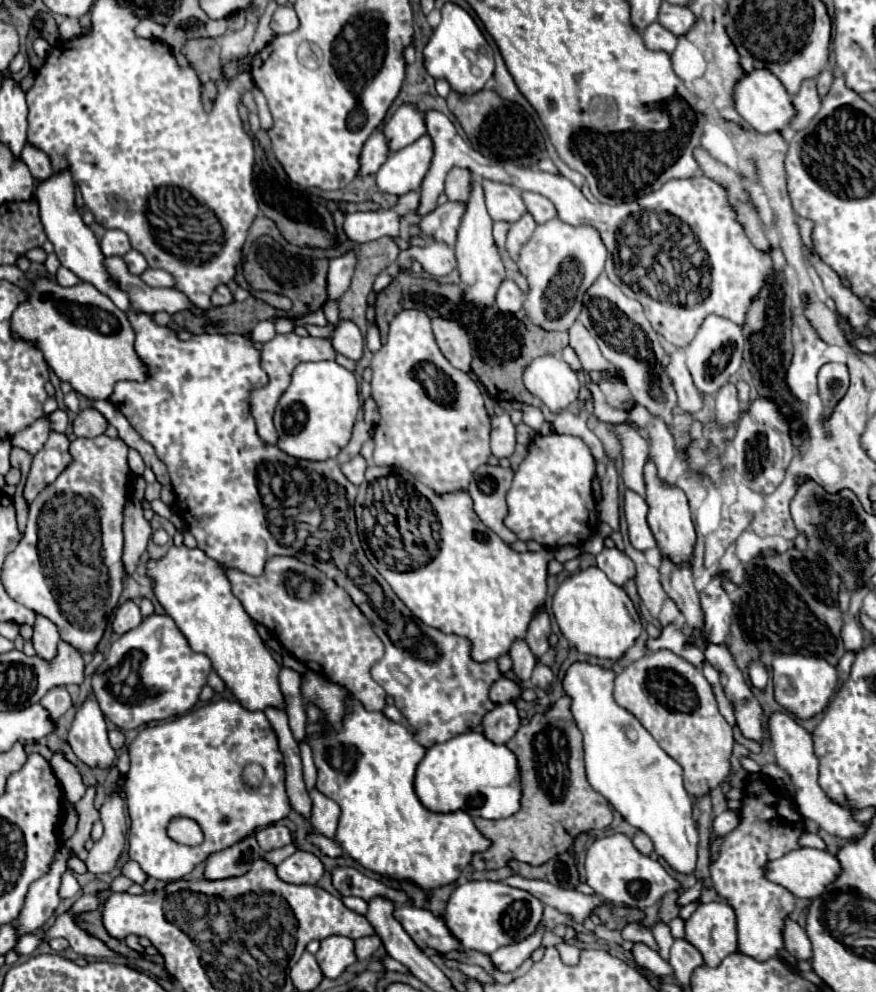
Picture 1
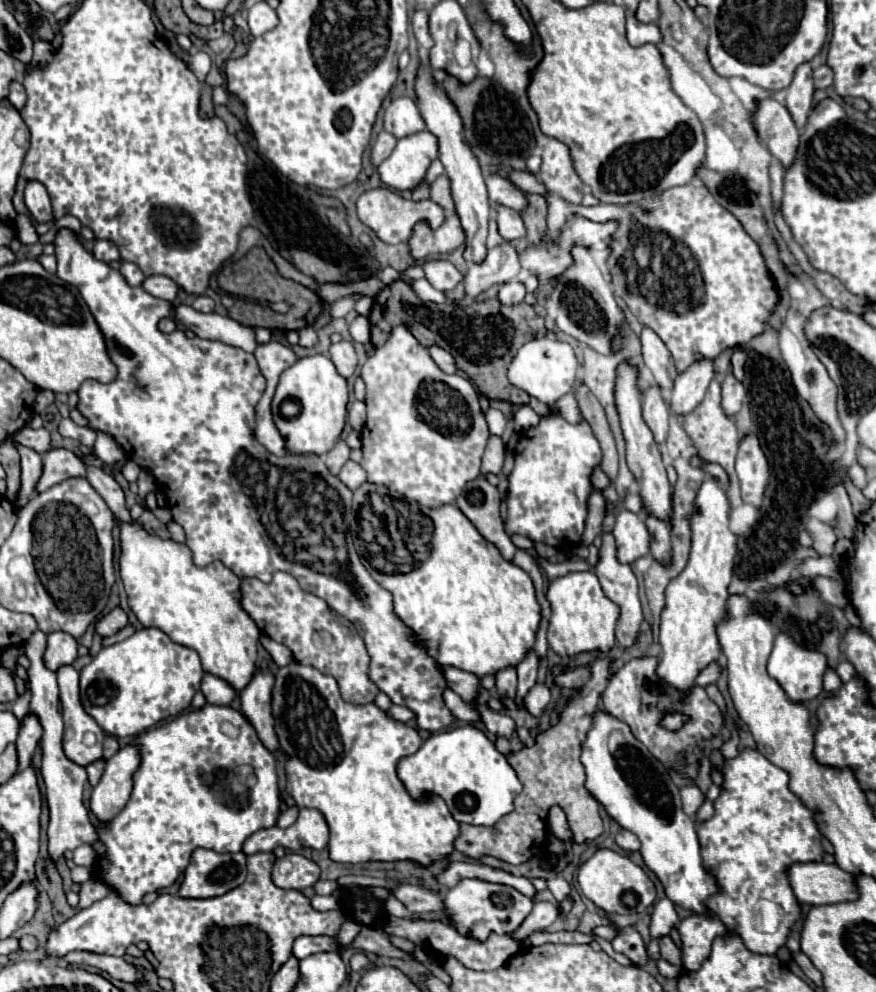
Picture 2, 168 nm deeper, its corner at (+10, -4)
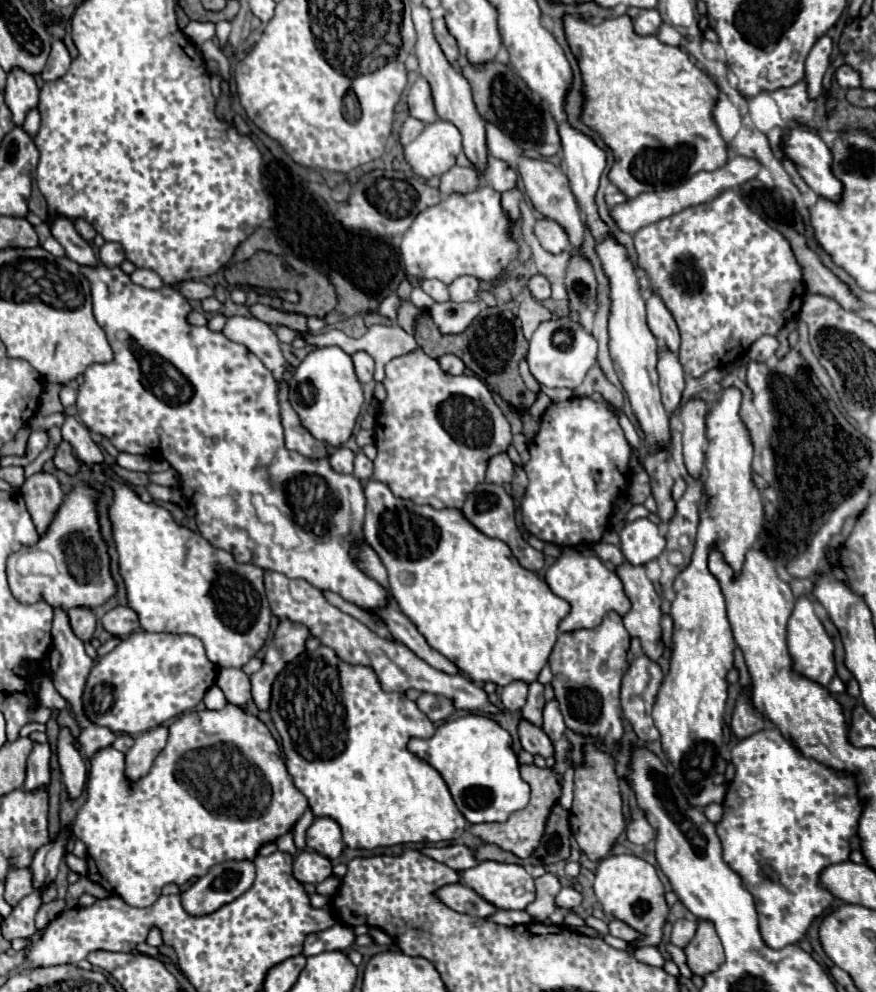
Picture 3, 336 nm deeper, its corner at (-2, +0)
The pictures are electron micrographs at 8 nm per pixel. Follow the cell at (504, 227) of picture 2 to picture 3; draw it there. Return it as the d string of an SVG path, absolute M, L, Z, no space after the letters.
M548 218L536 220L534 232L536 232L540 244L544 246L544 250L548 250L550 254L560 254L570 244L566 230L558 222L554 222L554 220L548 220Z

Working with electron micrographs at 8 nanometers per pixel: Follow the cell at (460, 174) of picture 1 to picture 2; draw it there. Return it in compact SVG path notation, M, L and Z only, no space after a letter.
M446 174L438 176L438 178L430 184L430 198L432 198L436 204L440 204L448 216L454 212L454 202L452 202L452 196L450 196L450 180L446 178Z

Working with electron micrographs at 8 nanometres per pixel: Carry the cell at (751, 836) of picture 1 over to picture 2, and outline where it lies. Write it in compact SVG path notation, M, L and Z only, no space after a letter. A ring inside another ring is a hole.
M742 750L736 758L732 758L732 760L726 760L726 764L724 764L724 768L722 768L722 774L724 774L724 782L722 782L722 792L720 792L720 796L718 796L718 800L714 802L714 808L716 808L716 814L708 820L708 822L702 822L700 824L700 828L698 828L698 840L700 840L700 850L702 850L702 860L704 860L704 868L716 878L716 882L718 882L718 886L720 886L720 890L716 892L716 894L712 894L708 900L706 900L706 906L724 922L724 926L730 930L730 934L736 934L736 936L740 936L742 938L742 942L744 942L744 946L750 950L750 952L754 952L754 954L768 954L768 956L772 956L772 954L776 954L776 950L778 948L782 948L784 944L786 944L786 936L788 936L788 932L790 932L790 926L794 924L794 920L798 918L798 914L800 914L800 906L798 906L798 900L794 898L794 894L792 894L792 890L790 890L790 884L788 884L788 878L784 876L784 870L790 866L790 864L794 864L794 862L820 862L822 860L822 854L824 854L824 850L822 850L822 846L820 846L820 832L818 832L818 828L816 828L816 824L814 824L814 820L812 820L812 814L810 814L810 810L788 790L788 774L782 770L782 768L778 768L778 766L774 766L770 760L766 760L758 750ZM760 898L766 898L766 900L772 900L772 902L778 902L782 908L784 908L784 918L782 918L782 922L780 922L780 926L778 926L778 930L774 932L774 934L764 934L764 932L760 932L760 930L756 930L756 924L758 924L758 916L754 914L754 906L756 906L756 902L760 900Z

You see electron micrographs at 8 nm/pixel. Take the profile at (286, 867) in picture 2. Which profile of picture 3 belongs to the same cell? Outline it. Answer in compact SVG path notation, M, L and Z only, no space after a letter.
M302 850L294 858L294 878L298 882L318 884L328 876L332 876L332 862L326 856L314 850Z

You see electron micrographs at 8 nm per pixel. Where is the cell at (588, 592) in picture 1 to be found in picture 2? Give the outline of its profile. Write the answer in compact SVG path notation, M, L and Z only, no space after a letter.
M590 570L572 572L568 576L556 578L550 584L546 598L552 608L548 626L548 644L558 656L572 658L574 654L580 652L594 652L594 650L610 652L610 648L614 648L616 642L614 630L620 616L620 608L604 596L602 586L594 572Z

